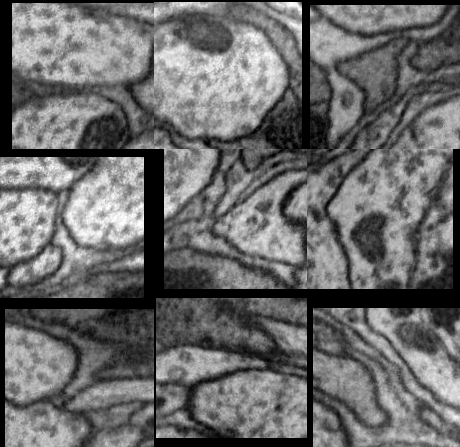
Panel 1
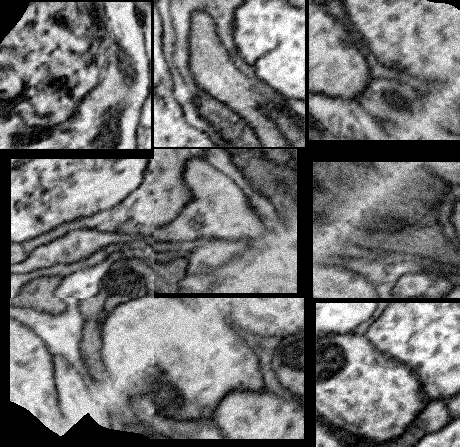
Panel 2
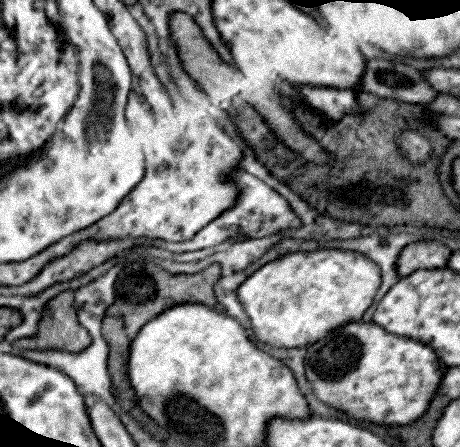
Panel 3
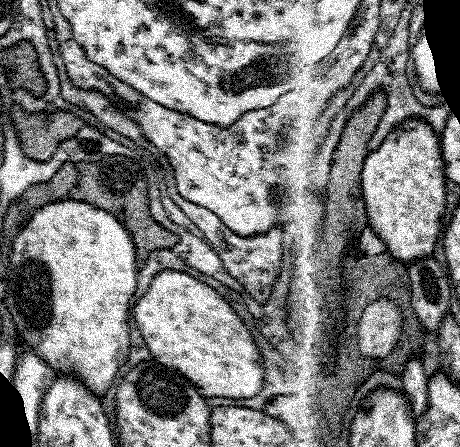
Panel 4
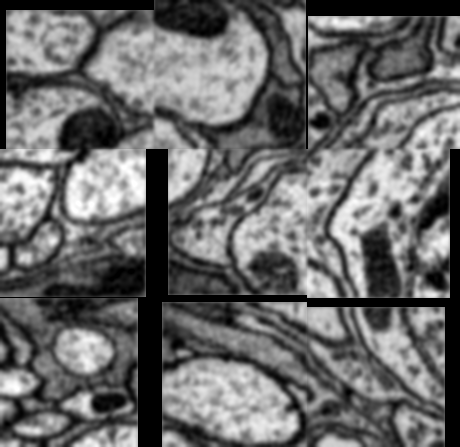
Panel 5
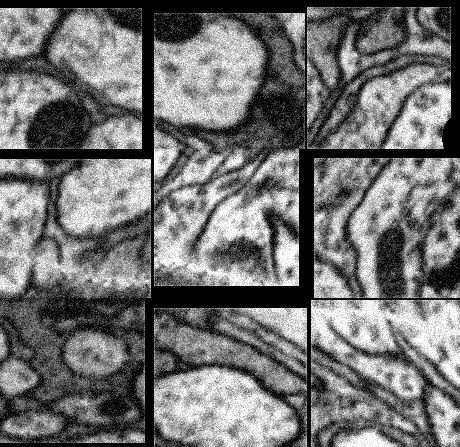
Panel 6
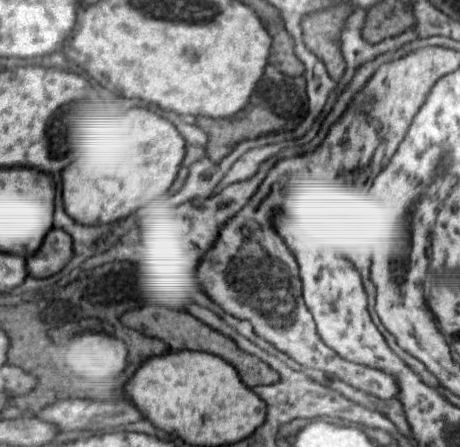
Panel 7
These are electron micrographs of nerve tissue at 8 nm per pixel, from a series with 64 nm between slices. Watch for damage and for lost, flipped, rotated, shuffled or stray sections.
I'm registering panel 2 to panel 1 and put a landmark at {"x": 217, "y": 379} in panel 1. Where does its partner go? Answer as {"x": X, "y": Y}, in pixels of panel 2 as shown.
{"x": 321, "y": 88}

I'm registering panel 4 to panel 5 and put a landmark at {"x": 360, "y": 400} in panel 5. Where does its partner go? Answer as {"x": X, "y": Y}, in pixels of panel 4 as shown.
{"x": 377, "y": 46}

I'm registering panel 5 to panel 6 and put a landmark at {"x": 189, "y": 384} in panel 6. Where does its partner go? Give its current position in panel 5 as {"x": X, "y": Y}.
{"x": 183, "y": 368}

